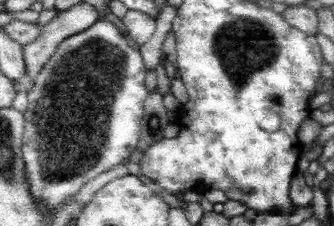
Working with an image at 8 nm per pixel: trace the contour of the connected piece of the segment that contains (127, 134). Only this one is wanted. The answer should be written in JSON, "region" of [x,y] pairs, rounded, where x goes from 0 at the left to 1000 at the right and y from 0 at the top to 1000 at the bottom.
{"region":[[[311,84],[183,195],[123,319],[102,336],[72,500],[69,695],[93,765],[105,863],[147,872],[153,907],[180,920],[266,792],[386,699],[419,611],[440,314],[419,221],[386,195],[386,173],[344,106]]]}

